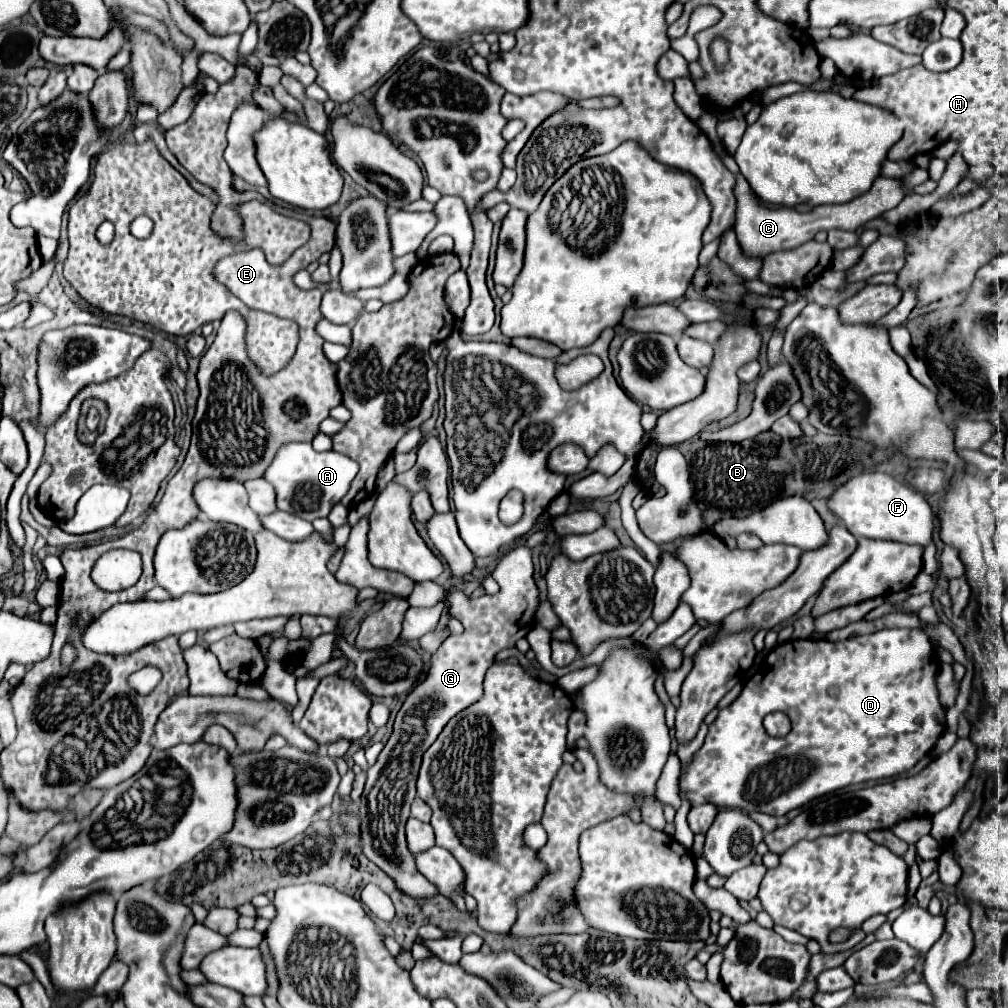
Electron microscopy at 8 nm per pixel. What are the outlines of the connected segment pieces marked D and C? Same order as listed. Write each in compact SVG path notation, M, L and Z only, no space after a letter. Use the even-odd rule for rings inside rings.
M884 628L878 630L874 634L866 634L866 636L854 636L848 640L840 640L840 642L830 642L830 640L788 640L778 644L774 650L768 652L768 656L764 658L762 666L758 668L758 672L746 682L742 694L734 700L734 704L730 704L728 708L718 712L718 718L710 724L710 732L706 736L704 746L694 754L692 764L688 766L688 770L680 776L680 794L686 794L688 800L692 804L702 804L702 802L710 802L716 804L718 808L740 808L744 812L752 812L752 810L760 810L772 816L784 816L788 810L794 810L806 802L810 802L812 798L824 796L828 792L840 790L844 786L850 784L860 784L860 782L868 782L868 780L880 780L880 778L892 778L898 774L908 772L918 760L922 760L938 742L938 738L942 736L942 732L946 730L946 708L940 704L938 698L938 686L936 686L936 676L940 670L940 662L934 656L934 648L928 640L928 634L922 630L908 630L908 628ZM768 712L784 712L788 714L790 722L792 722L792 730L784 736L784 738L772 738L766 734L762 720Z
M736 174L734 196L736 196L736 202L738 202L736 222L734 222L734 232L738 236L738 244L744 252L744 256L764 260L768 254L774 254L774 252L780 252L780 250L794 250L794 248L802 246L804 242L812 240L816 236L816 232L820 232L820 230L832 230L832 228L858 230L868 220L878 218L886 210L894 208L894 202L898 204L906 194L902 190L900 180L896 180L896 184L894 184L894 180L878 176L874 180L872 188L866 194L854 198L850 202L850 206L816 206L812 212L800 214L794 208L768 208L754 194L754 190L746 182L746 178L742 174Z

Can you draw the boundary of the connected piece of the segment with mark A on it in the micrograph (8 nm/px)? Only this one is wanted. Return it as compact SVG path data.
M294 442L278 450L264 478L276 488L280 510L286 510L290 514L302 516L304 520L312 522L316 518L328 516L330 510L338 502L342 502L342 498L350 490L356 472L358 472L358 462L336 450L316 452L310 442Z

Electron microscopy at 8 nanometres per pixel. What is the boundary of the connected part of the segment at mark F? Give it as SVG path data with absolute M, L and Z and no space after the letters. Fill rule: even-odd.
M864 472L862 476L854 476L854 480L848 480L844 488L834 492L828 506L856 538L864 536L874 540L894 540L904 544L918 544L922 548L932 544L934 514L930 504L918 490L898 482L888 474Z

